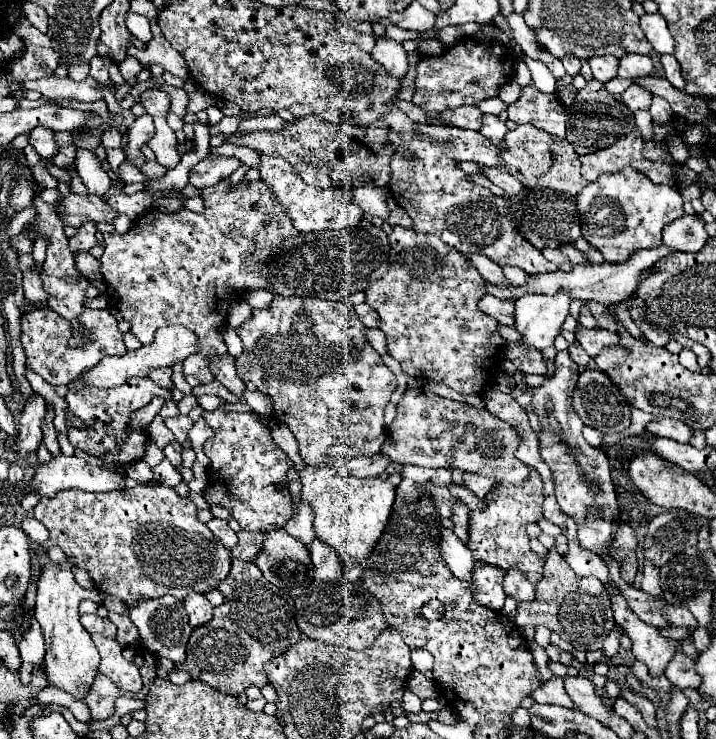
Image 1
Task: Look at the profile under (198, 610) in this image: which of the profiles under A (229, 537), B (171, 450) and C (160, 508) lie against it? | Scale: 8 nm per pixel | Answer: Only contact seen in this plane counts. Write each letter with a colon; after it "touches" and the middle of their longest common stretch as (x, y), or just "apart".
A: apart
B: apart
C: touches (196, 592)

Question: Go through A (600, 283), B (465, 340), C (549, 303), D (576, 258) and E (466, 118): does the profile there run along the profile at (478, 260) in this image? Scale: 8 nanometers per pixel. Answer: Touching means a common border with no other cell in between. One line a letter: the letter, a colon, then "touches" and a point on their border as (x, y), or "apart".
A: touches (495, 284)
B: touches (473, 266)
C: apart
D: apart
E: apart

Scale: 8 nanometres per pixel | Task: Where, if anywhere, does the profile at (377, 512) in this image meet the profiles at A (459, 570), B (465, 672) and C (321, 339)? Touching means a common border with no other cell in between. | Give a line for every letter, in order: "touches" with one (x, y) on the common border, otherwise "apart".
A: apart
B: touches (384, 529)
C: touches (314, 465)

